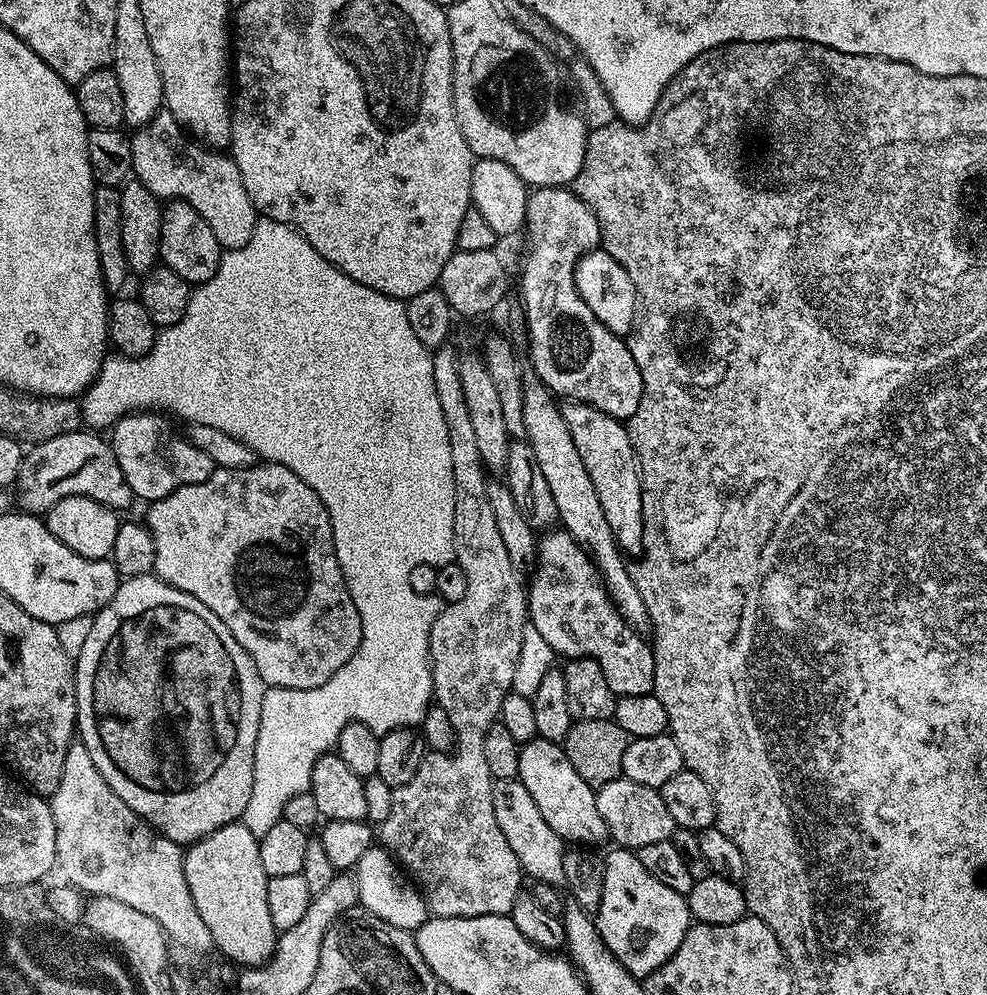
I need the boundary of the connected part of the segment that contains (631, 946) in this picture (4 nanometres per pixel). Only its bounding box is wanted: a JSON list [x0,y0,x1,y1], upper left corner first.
[594,846,690,978]

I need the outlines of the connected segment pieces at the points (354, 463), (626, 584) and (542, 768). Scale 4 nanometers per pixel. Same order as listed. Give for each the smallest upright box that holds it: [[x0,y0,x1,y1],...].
[[79,218,456,838],[522,371,650,633],[519,739,609,846]]

